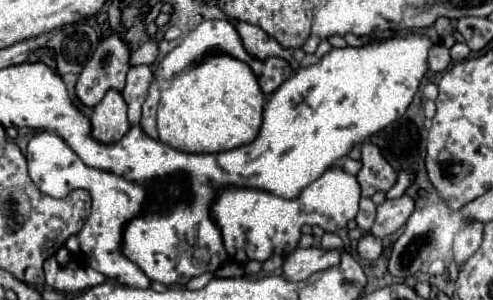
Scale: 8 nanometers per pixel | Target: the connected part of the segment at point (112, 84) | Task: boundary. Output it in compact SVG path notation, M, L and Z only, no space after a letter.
M110 35L96 47L92 59L82 69L76 83L76 97L86 107L96 107L108 89L124 89L130 69L130 49L118 37Z

